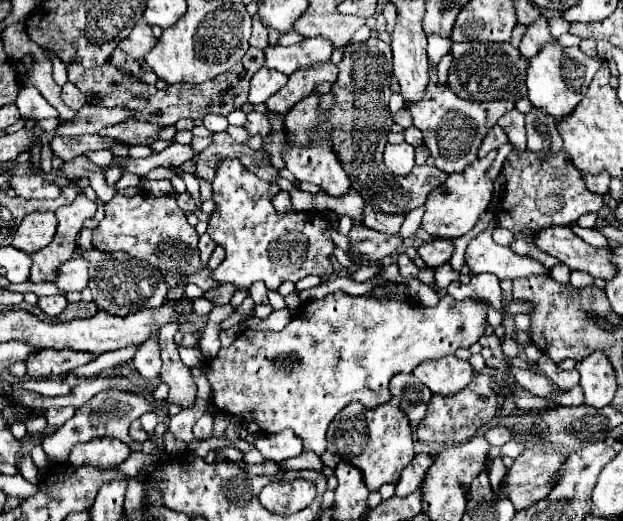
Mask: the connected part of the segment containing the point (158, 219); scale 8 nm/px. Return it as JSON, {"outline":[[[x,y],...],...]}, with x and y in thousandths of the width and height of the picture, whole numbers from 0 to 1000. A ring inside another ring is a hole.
{"outline":[[[188,372],[169,392],[169,418],[149,441],[149,472],[165,484],[197,480],[217,495],[226,495],[265,522],[268,545],[278,553],[287,541],[300,541],[300,530],[319,522],[323,495],[316,480],[319,449],[303,434],[297,411],[287,403],[278,376],[194,376]]]}

